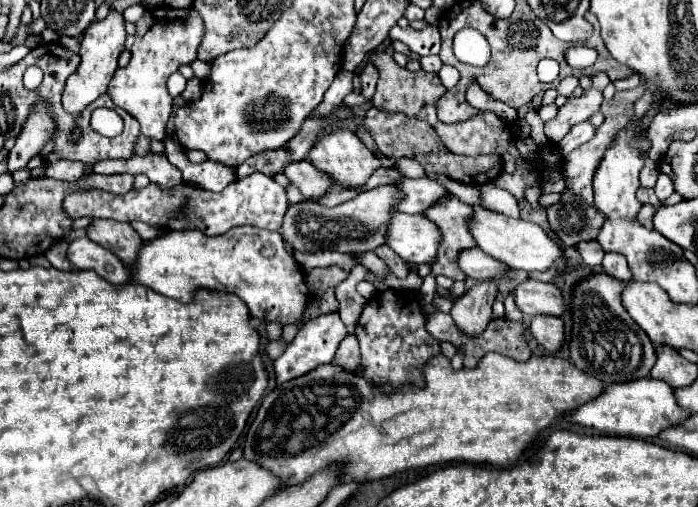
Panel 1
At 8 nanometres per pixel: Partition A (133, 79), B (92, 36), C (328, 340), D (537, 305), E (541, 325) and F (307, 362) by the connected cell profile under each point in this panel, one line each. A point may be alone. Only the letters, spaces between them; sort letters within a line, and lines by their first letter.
A
B
C F
D
E

